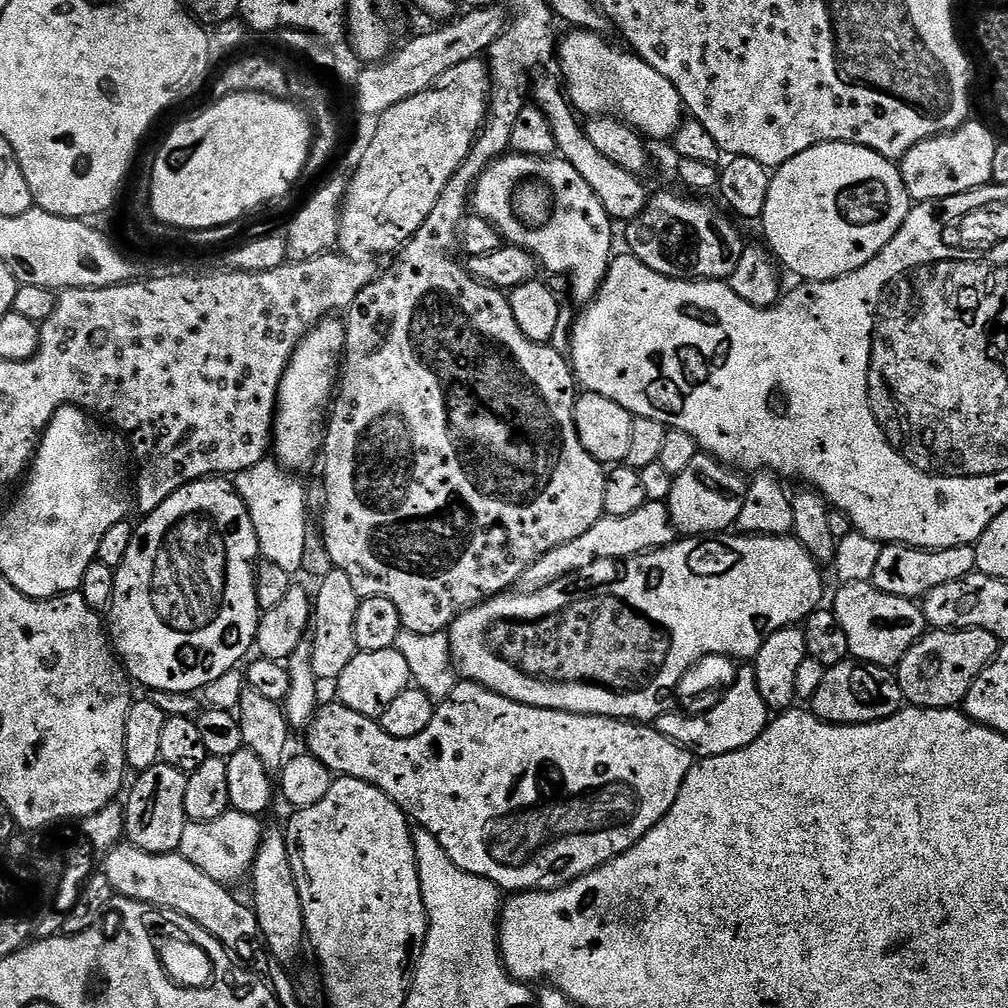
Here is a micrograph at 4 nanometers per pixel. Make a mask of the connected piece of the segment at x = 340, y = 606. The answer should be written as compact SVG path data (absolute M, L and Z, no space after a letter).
M332 568L320 580L316 592L312 596L312 620L310 623L310 639L312 642L312 665L317 681L334 682L350 666L357 654L354 642L354 617L358 615L358 606L362 597L350 586L346 574L342 570Z

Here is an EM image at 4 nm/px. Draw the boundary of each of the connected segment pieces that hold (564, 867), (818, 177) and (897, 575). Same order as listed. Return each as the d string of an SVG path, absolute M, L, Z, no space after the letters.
M471 682L457 683L451 697L435 705L430 726L422 730L422 734L414 734L414 738L394 738L382 730L379 719L358 714L358 710L350 710L339 702L321 703L317 707L306 729L308 735L307 755L318 758L322 766L326 766L337 777L349 776L362 782L370 782L382 794L386 794L404 811L409 821L416 820L423 831L434 834L434 838L450 854L450 858L462 870L470 874L478 874L508 894L517 892L553 892L556 888L574 882L587 872L594 871L598 866L610 862L626 850L636 845L650 829L674 806L674 798L678 798L678 790L682 790L682 782L686 774L690 774L694 763L691 752L687 752L681 744L675 744L666 738L655 727L644 722L612 720L608 716L583 716L577 712L559 712L549 708L532 708L529 704L519 704L497 692Z
M819 144L802 154L798 154L794 158L790 158L790 162L786 162L782 167L775 169L771 173L771 178L770 190L766 194L766 206L764 207L762 217L764 236L768 239L766 244L770 249L771 255L780 264L781 262L784 263L794 275L800 276L796 278L804 282L842 278L846 274L850 274L854 270L866 266L866 262L870 262L870 258L878 255L882 250L882 246L886 246L886 242L890 242L890 238L894 238L894 234L898 234L902 222L906 222L908 211L914 207L914 201L909 196L906 186L902 182L902 174L899 167L893 161L887 160L885 156L880 156L874 150L863 148L857 144Z
M890 544L881 547L870 582L886 594L919 601L927 592L934 590L934 586L958 582L974 571L976 571L976 550L970 544L953 548L911 548L905 544Z

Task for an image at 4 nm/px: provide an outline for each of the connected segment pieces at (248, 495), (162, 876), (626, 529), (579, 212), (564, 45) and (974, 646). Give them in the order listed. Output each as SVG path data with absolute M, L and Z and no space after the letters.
M265 458L254 466L235 473L234 487L252 519L261 557L282 566L282 570L290 574L296 574L303 566L304 555L308 552L310 509L305 485L300 485L292 476L295 475L282 470L275 459Z
M121 842L103 860L102 870L117 897L153 908L169 908L171 912L190 918L190 922L202 926L206 934L221 942L261 939L255 911L245 901L244 905L242 901L235 900L225 885L202 874L202 870L184 856L175 852L150 854L138 850L133 844Z
M649 500L634 514L625 516L605 516L582 538L574 538L574 542L566 542L566 546L558 546L550 550L550 554L542 554L538 562L534 562L522 573L518 584L521 589L533 592L539 588L545 588L553 584L558 578L569 576L572 572L580 572L591 564L601 562L623 562L629 556L642 556L646 552L654 552L658 548L664 548L667 544L674 544L678 539L676 527L672 525L672 519L668 513L667 503L659 504Z
M505 154L499 160L495 160L478 178L476 189L472 192L470 208L475 215L486 218L486 222L493 224L507 243L517 244L519 248L526 250L530 255L536 257L537 261L542 265L543 271L545 268L548 272L568 272L569 278L572 279L572 292L581 300L581 305L587 306L596 297L596 292L606 278L608 266L612 263L614 255L614 249L612 249L612 227L614 227L614 221L611 216L606 214L602 202L598 202L598 194L594 194L594 190L590 190L590 186L586 186L586 182L578 174L578 170L574 170L574 166L570 166L565 160L559 158Z
M572 30L569 33L565 40L563 37L559 41L558 56L560 54L562 87L573 109L580 114L585 112L588 118L614 116L649 141L671 141L686 112L675 86L635 52L615 48L595 32Z
M957 628L955 630L928 630L924 636L915 644L912 649L905 654L900 660L898 667L895 669L896 680L900 683L900 689L904 695L905 701L909 705L918 708L955 708L963 705L966 694L970 690L970 686L974 686L974 682L978 678L978 674L982 674L982 670L986 670L986 666L996 659L997 652L1002 647L1001 641L997 640L994 634L990 634L986 630L978 630L977 628Z

